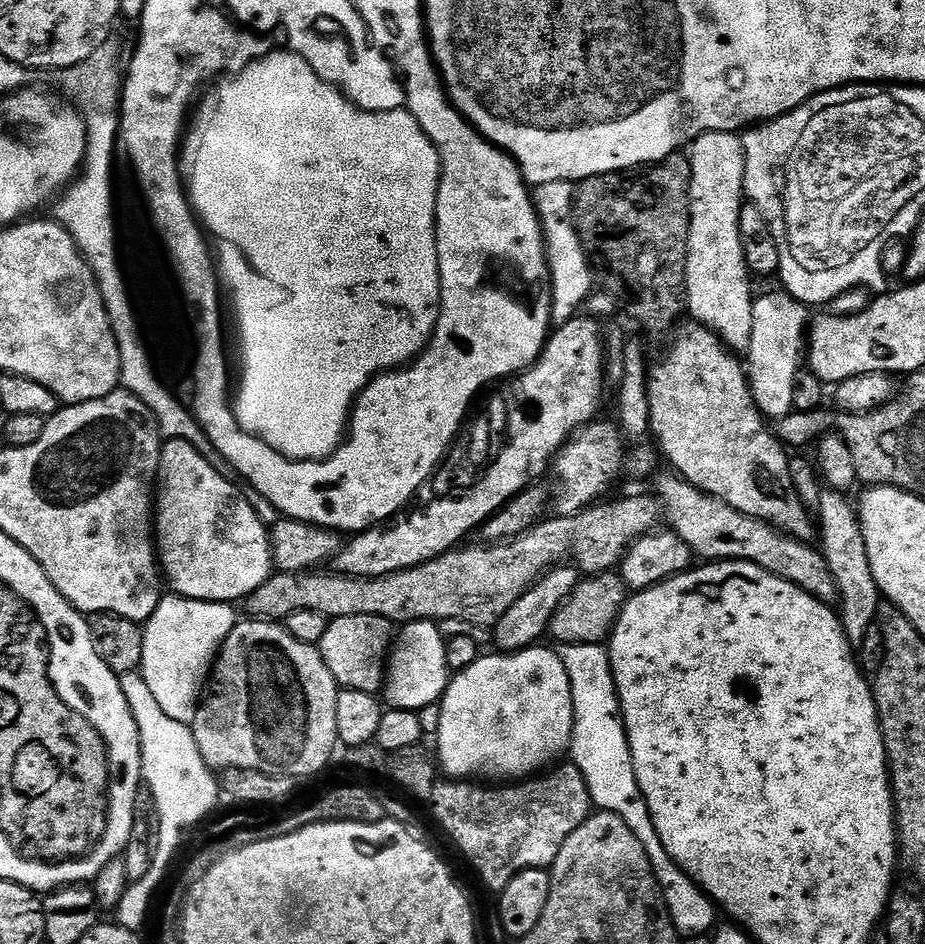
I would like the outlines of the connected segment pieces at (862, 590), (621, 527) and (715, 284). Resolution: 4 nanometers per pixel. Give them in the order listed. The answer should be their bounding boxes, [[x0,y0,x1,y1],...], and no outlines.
[[818,491,882,646],[246,496,662,626],[684,132,753,353]]

